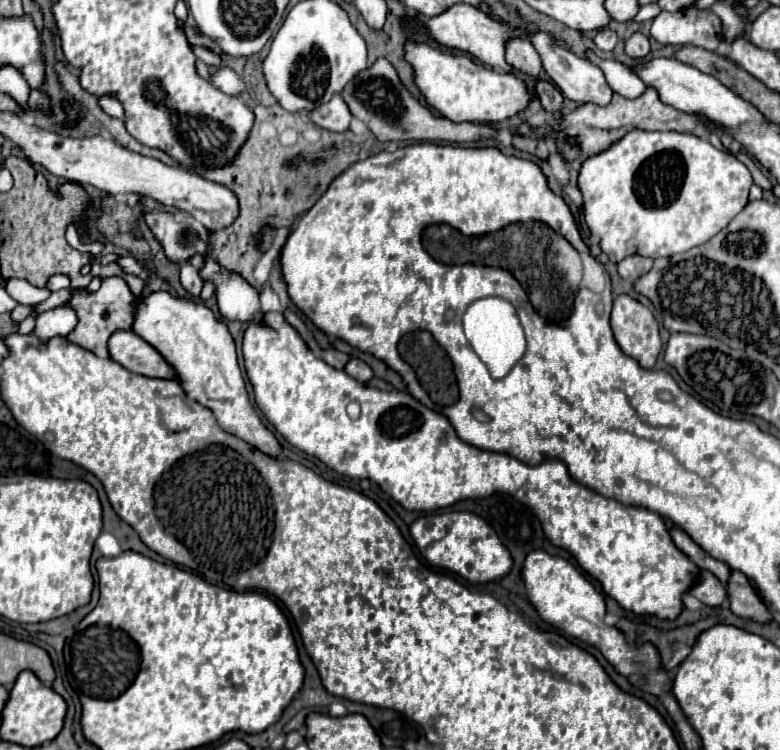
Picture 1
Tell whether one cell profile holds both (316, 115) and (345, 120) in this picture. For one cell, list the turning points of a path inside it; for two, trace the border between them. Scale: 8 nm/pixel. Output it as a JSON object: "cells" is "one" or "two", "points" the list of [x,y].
{"cells":"one","points":[[325,123]]}

